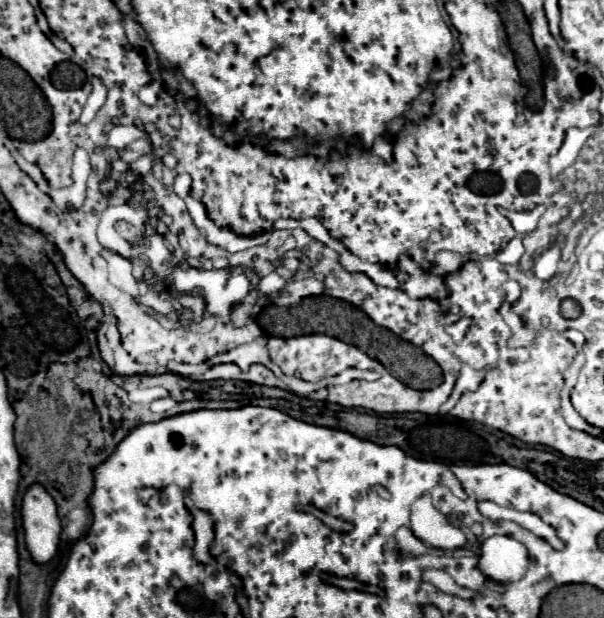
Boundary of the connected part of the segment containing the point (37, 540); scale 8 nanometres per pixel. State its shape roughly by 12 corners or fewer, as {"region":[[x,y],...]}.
{"region":[[34,484],[22,500],[26,548],[48,564],[60,544],[52,496]]}

